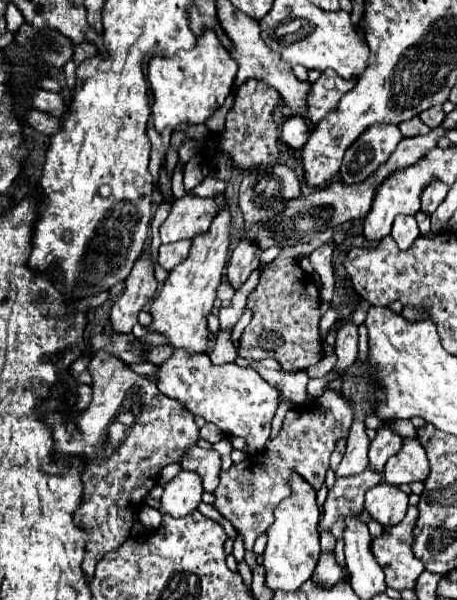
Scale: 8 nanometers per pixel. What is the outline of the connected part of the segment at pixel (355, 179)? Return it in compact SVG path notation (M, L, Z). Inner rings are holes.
M395 123L371 125L353 145L347 149L341 165L341 179L345 183L359 183L367 179L387 157L395 151L403 135Z

